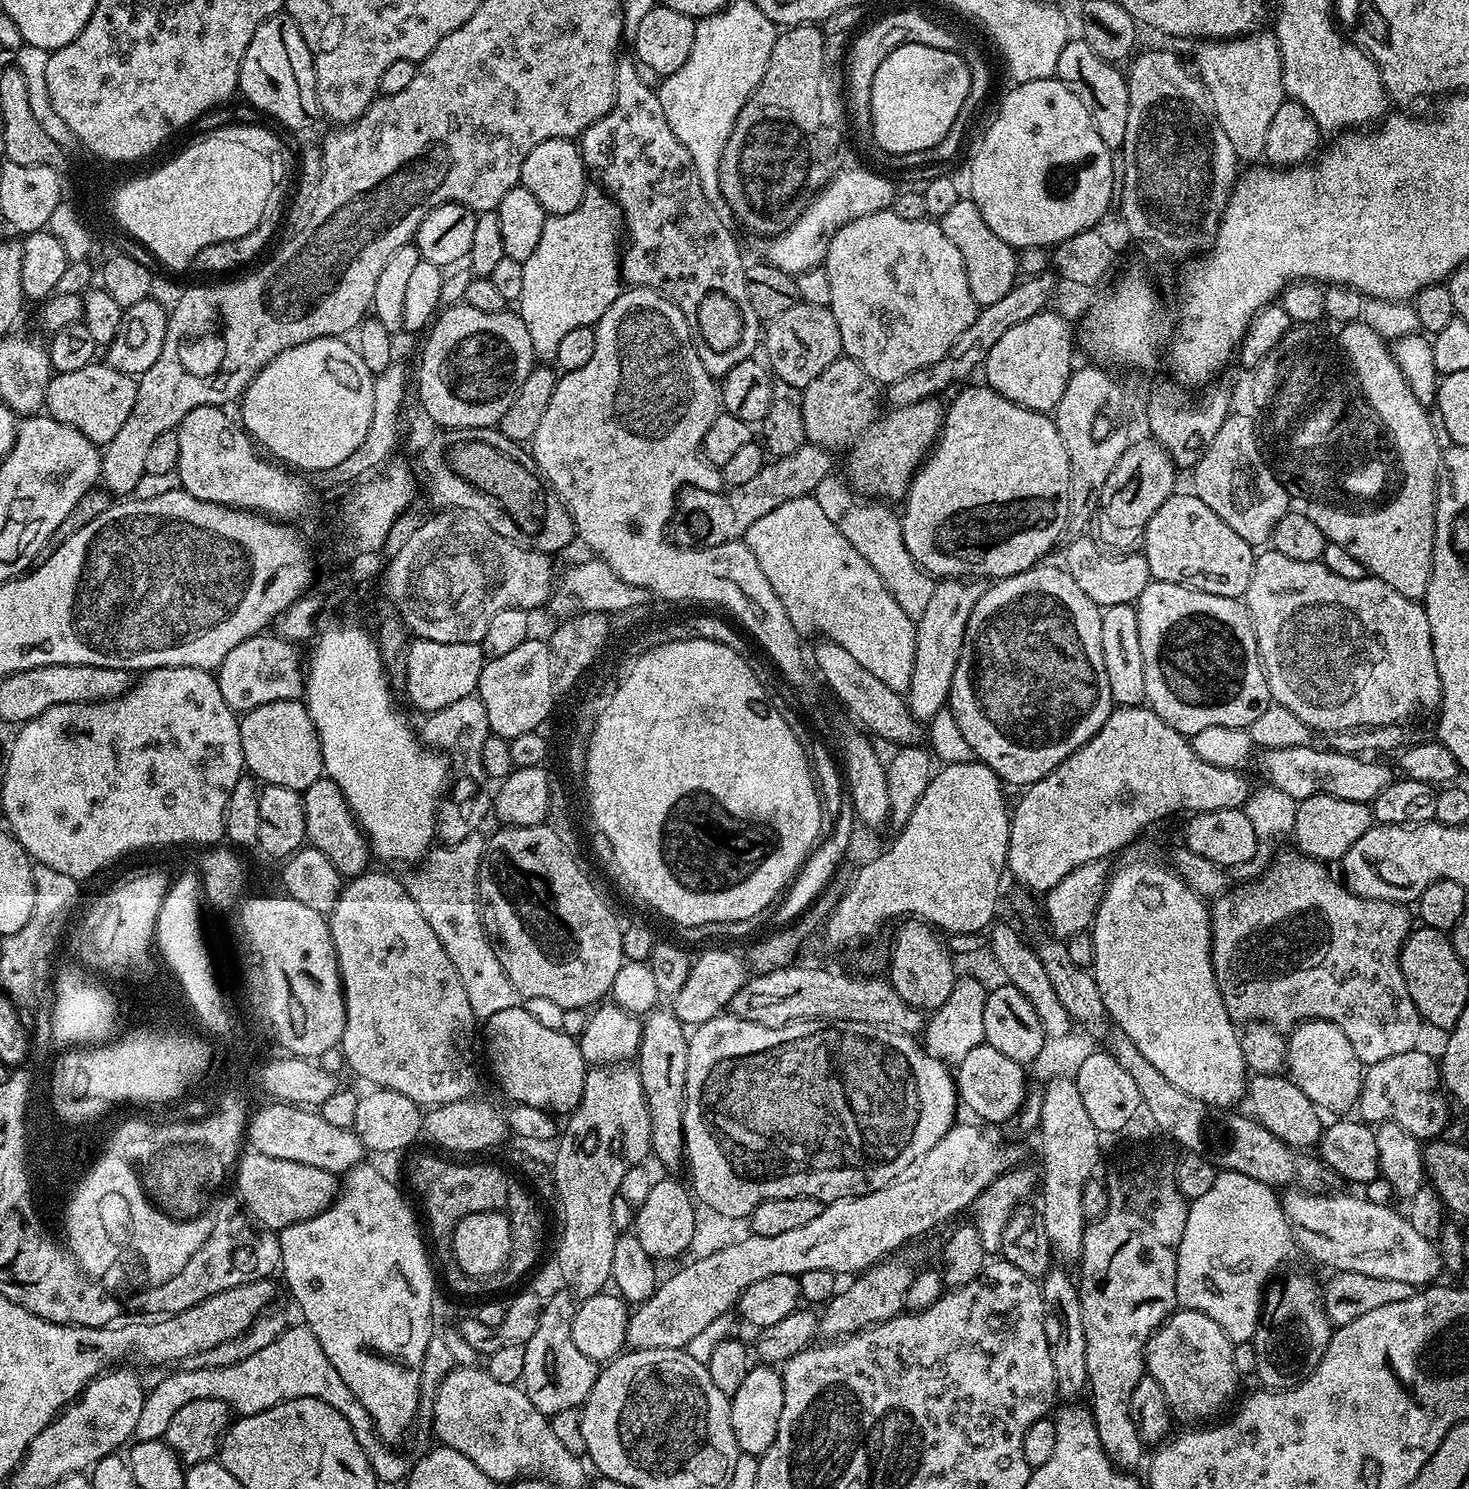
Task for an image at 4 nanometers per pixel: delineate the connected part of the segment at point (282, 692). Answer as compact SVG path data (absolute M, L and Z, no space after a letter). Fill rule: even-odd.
M273 634L251 636L246 642L238 642L214 672L218 690L222 690L222 698L226 698L226 706L243 714L270 702L300 700L304 696L306 668L298 649L295 643Z

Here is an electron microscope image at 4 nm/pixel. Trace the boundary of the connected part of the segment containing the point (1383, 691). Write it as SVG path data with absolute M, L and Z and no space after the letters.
M1271 550L1261 551L1259 555L1252 561L1252 573L1250 574L1250 586L1244 591L1243 601L1248 606L1248 613L1252 619L1252 629L1256 635L1256 649L1260 655L1260 666L1264 669L1264 677L1268 683L1269 697L1275 703L1286 706L1286 710L1291 710L1293 714L1298 714L1298 718L1302 718L1302 722L1306 722L1308 727L1315 730L1317 733L1325 732L1325 734L1331 734L1333 732L1347 732L1350 728L1384 728L1389 726L1388 724L1396 724L1399 720L1404 720L1411 714L1415 708L1432 708L1435 709L1439 705L1442 695L1442 681L1438 674L1438 666L1434 662L1434 646L1432 645L1432 639L1430 638L1430 622L1426 618L1424 613L1423 603L1417 602L1411 596L1403 596L1398 594L1397 590L1392 589L1381 580L1373 578L1371 575L1365 574L1360 580L1351 580L1350 578L1342 578L1339 574L1334 574L1334 570L1330 570L1321 561L1315 560L1314 562L1298 562L1295 558L1286 558L1286 554L1278 554Z

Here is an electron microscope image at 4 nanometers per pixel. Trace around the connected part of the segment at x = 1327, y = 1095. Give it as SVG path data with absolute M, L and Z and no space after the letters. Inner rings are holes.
M1304 1020L1287 1033L1288 1058L1287 1075L1310 1098L1317 1109L1325 1113L1348 1114L1360 1103L1360 1090L1364 1081L1365 1065L1361 1064L1350 1038L1342 1034L1339 1026L1325 1020Z

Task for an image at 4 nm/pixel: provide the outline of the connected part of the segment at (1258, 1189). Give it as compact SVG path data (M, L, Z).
M1224 1170L1214 1178L1210 1190L1188 1206L1186 1230L1178 1250L1177 1305L1181 1309L1189 1308L1206 1314L1206 1318L1214 1318L1214 1322L1218 1322L1218 1326L1222 1326L1222 1330L1237 1344L1249 1343L1255 1337L1266 1285L1277 1275L1276 1267L1291 1254L1292 1248L1294 1252L1292 1228L1281 1197L1275 1194L1269 1185L1246 1178L1246 1174Z

